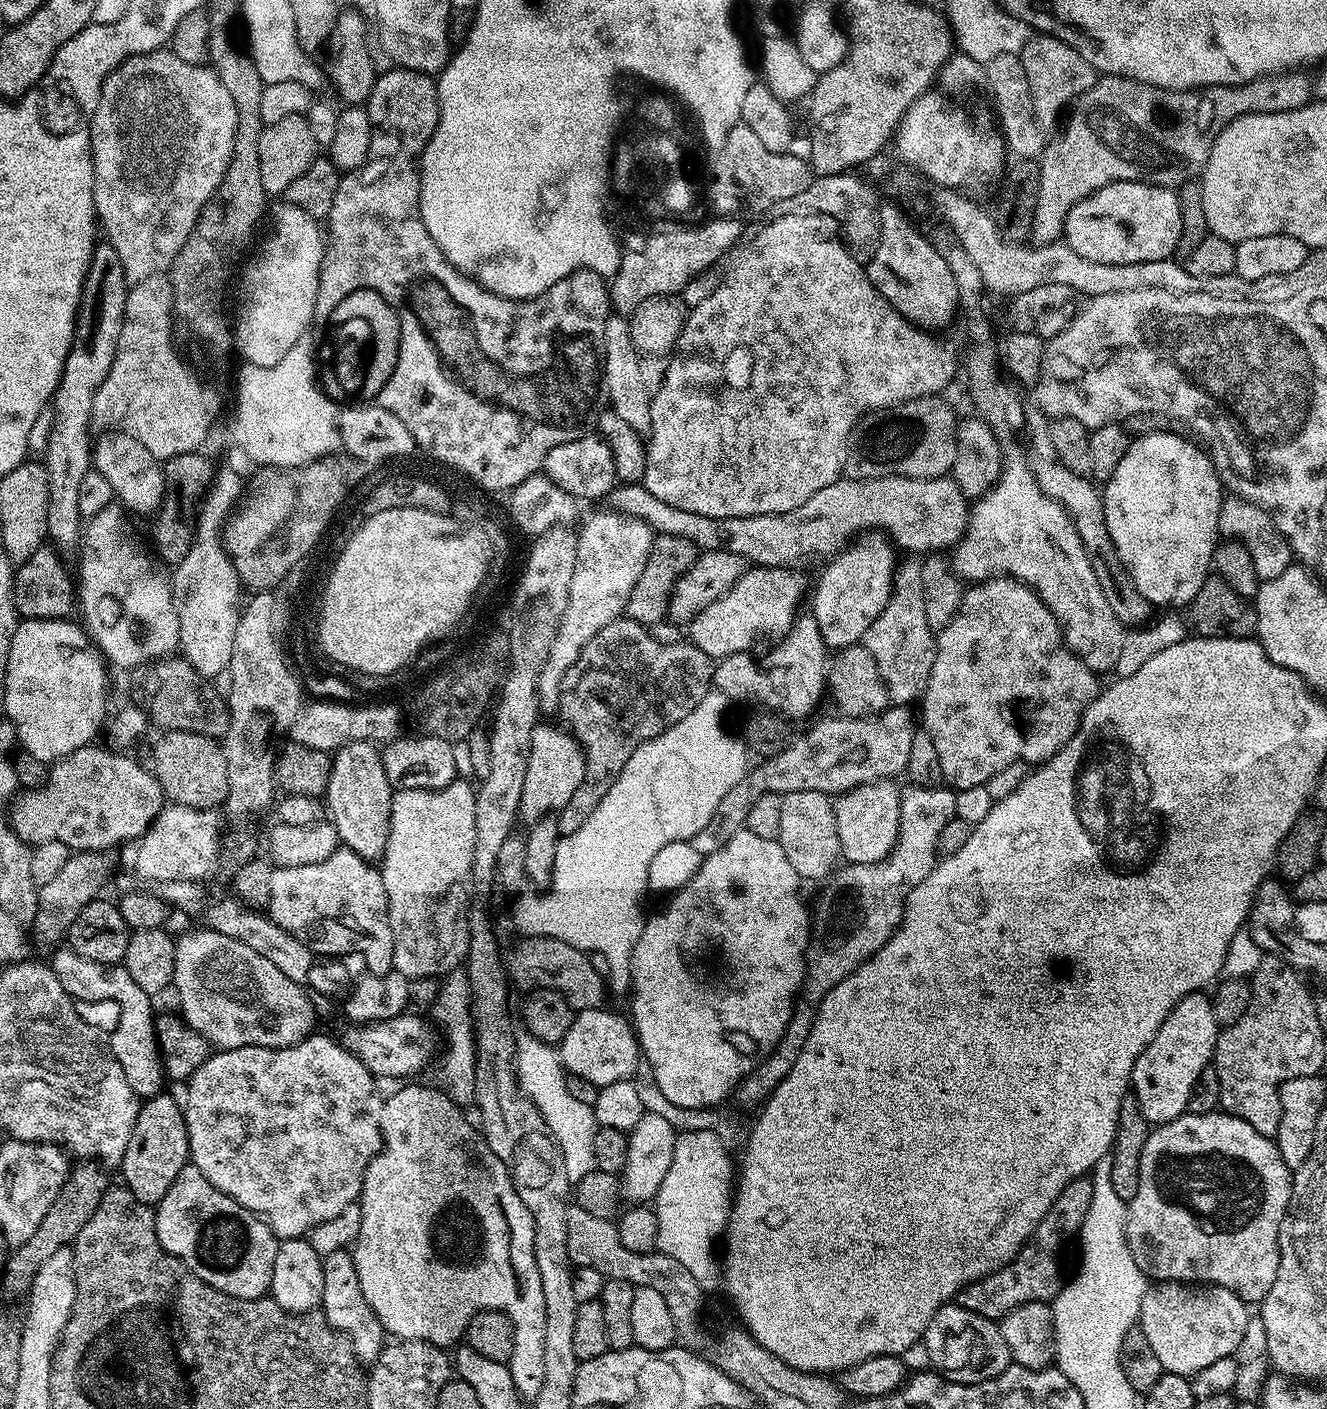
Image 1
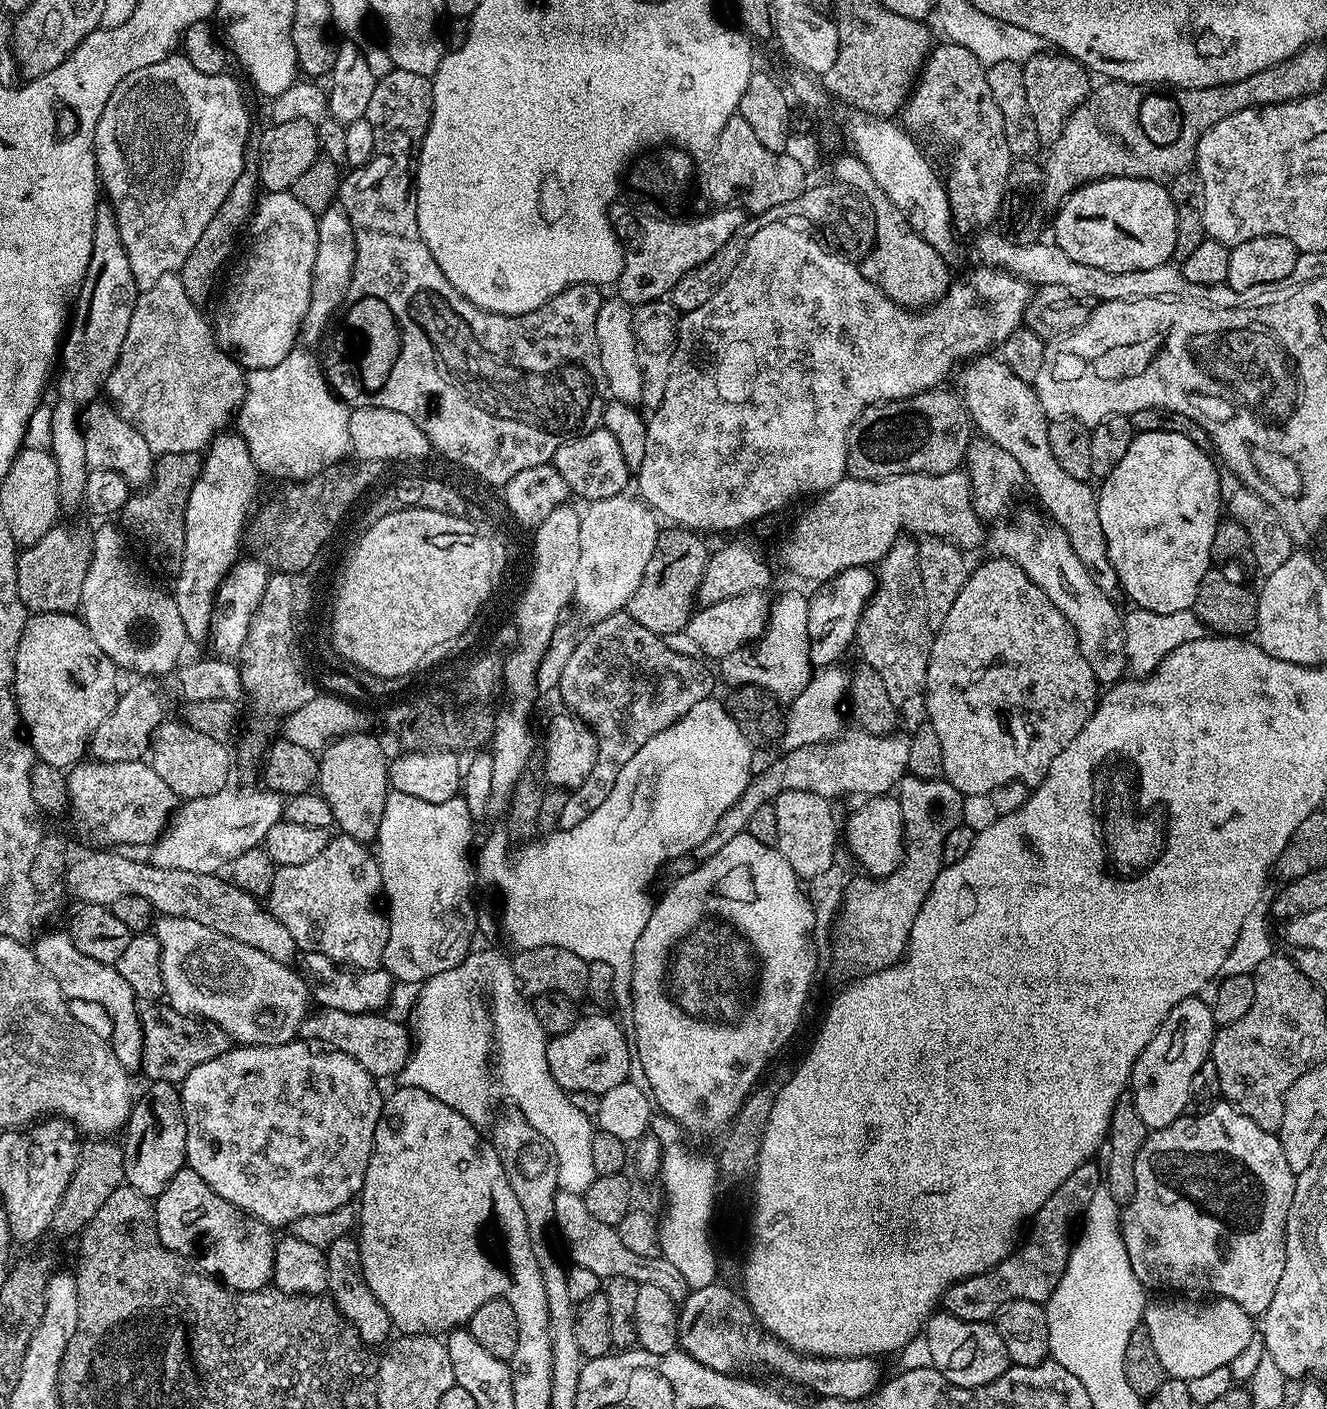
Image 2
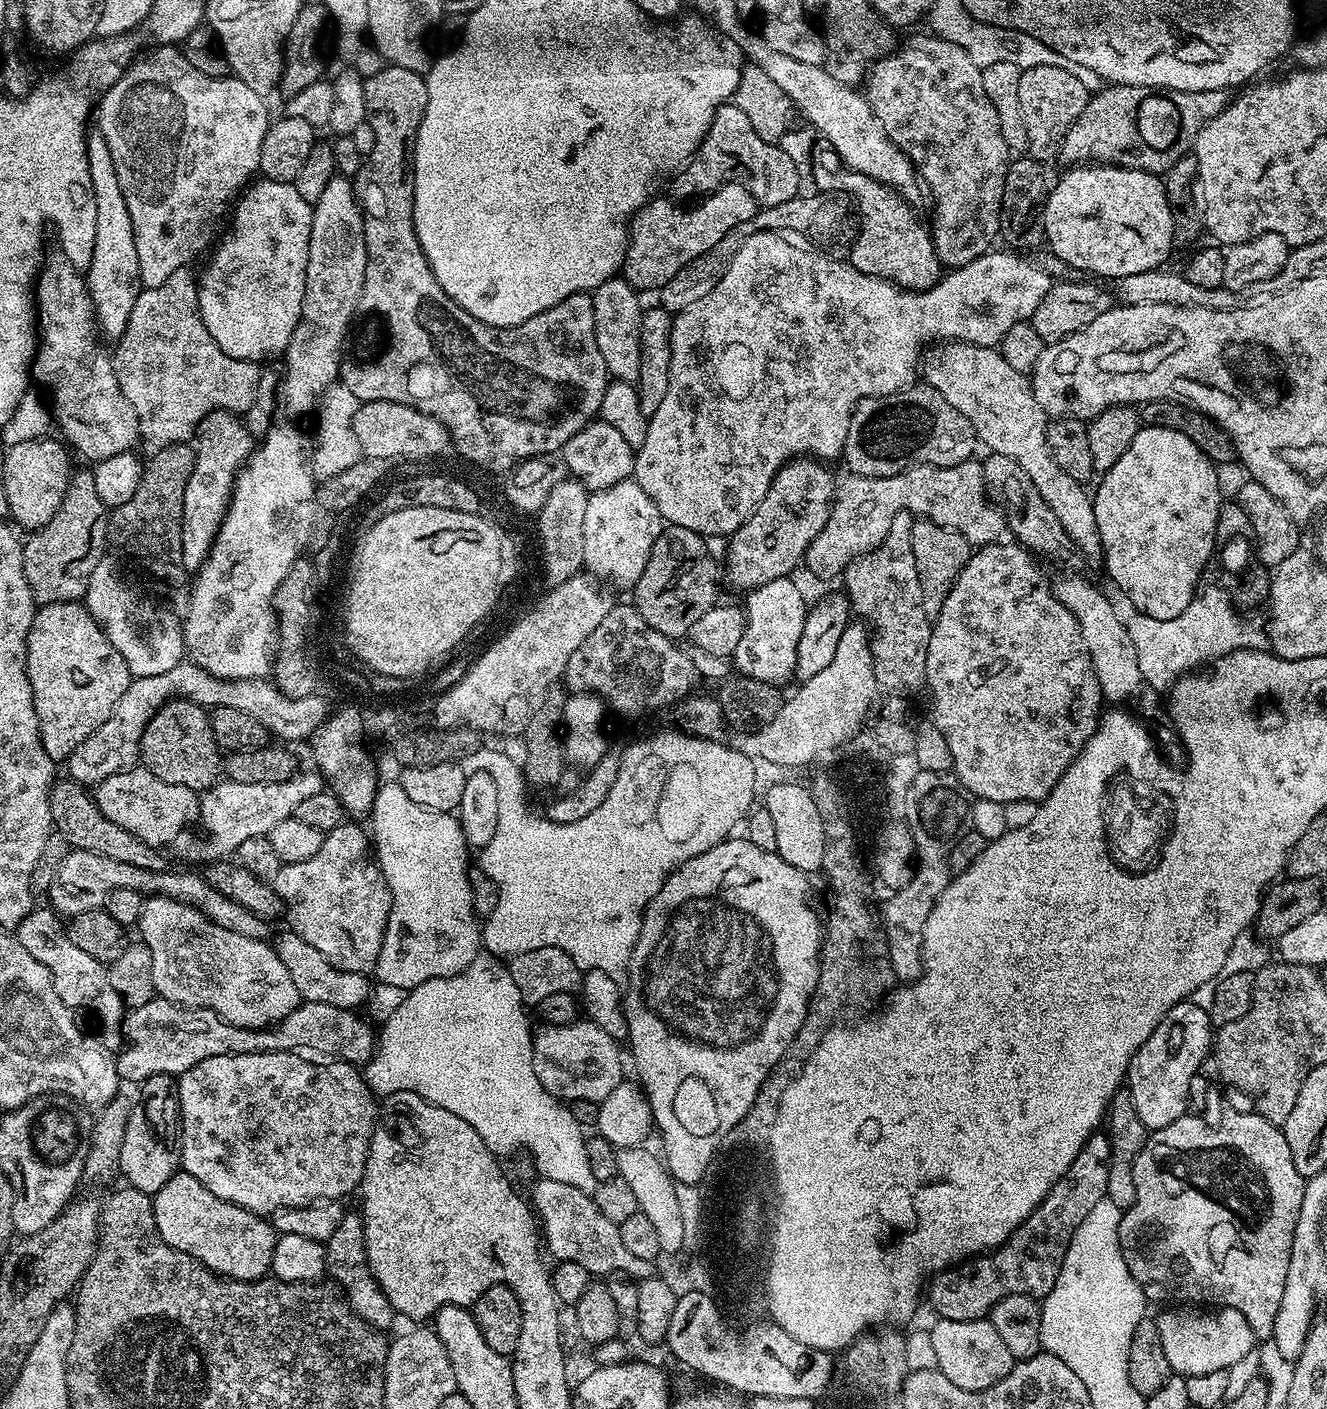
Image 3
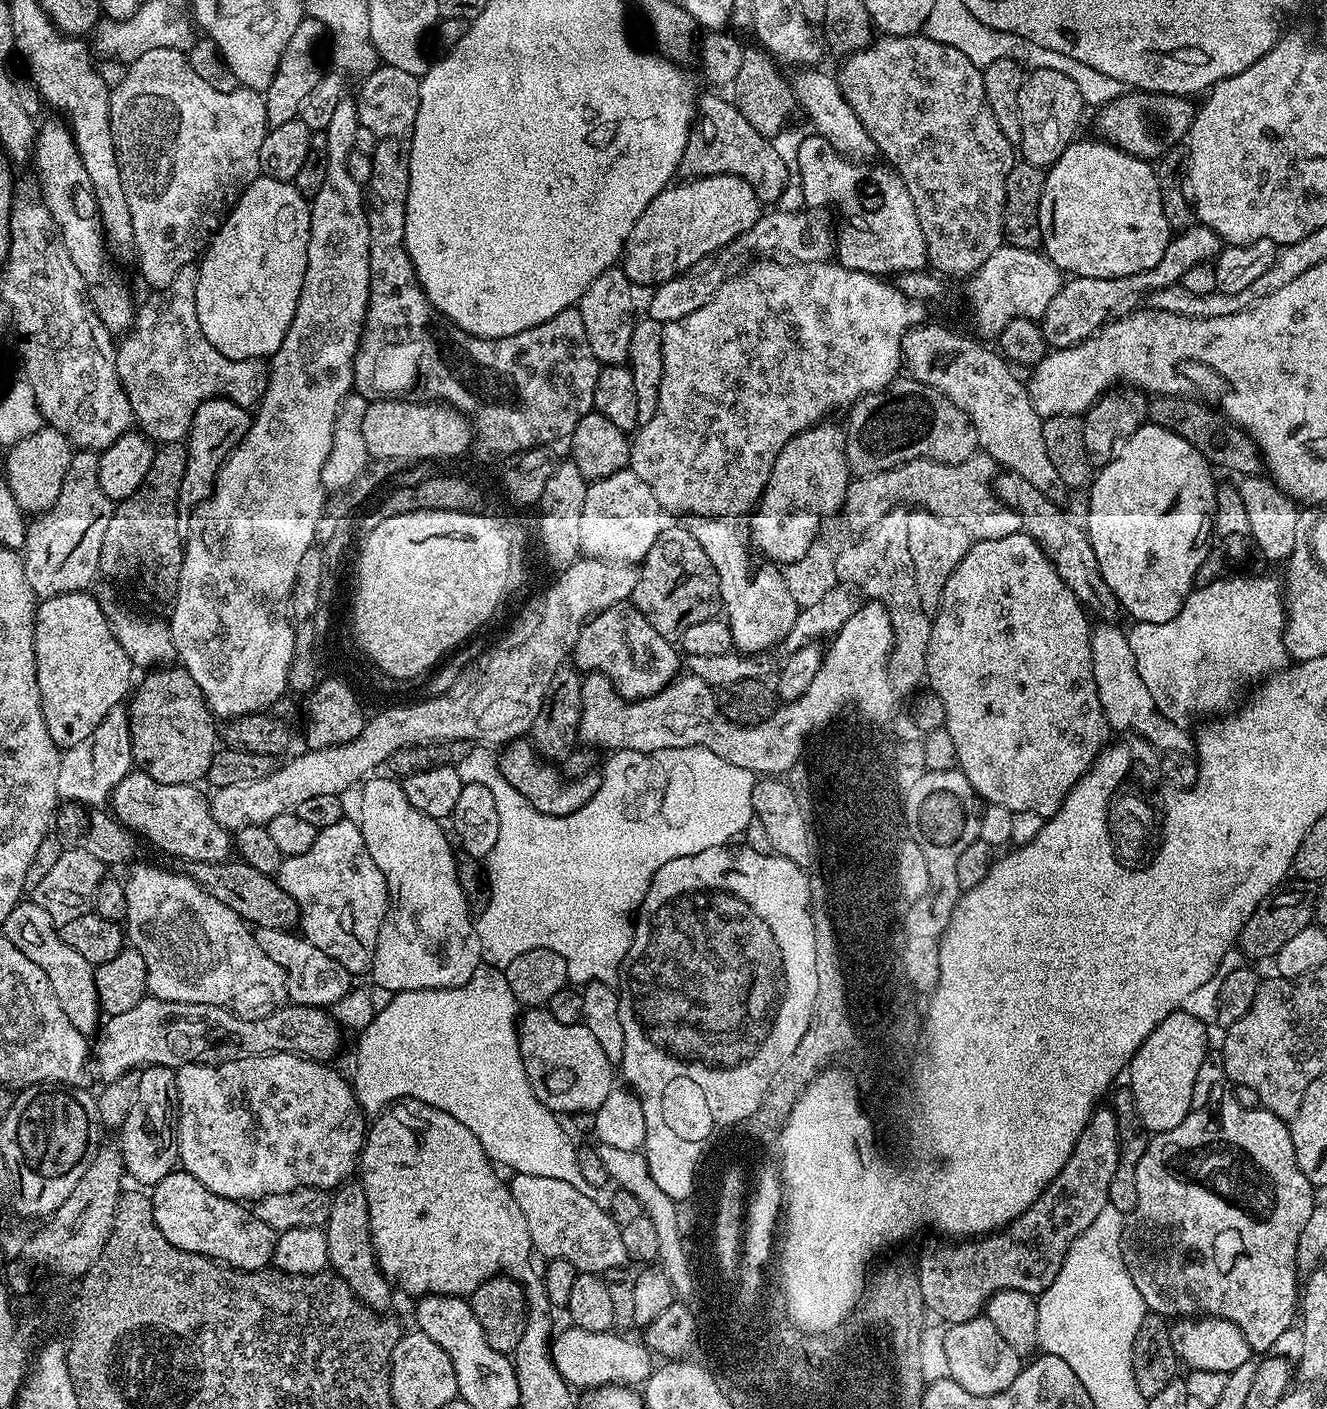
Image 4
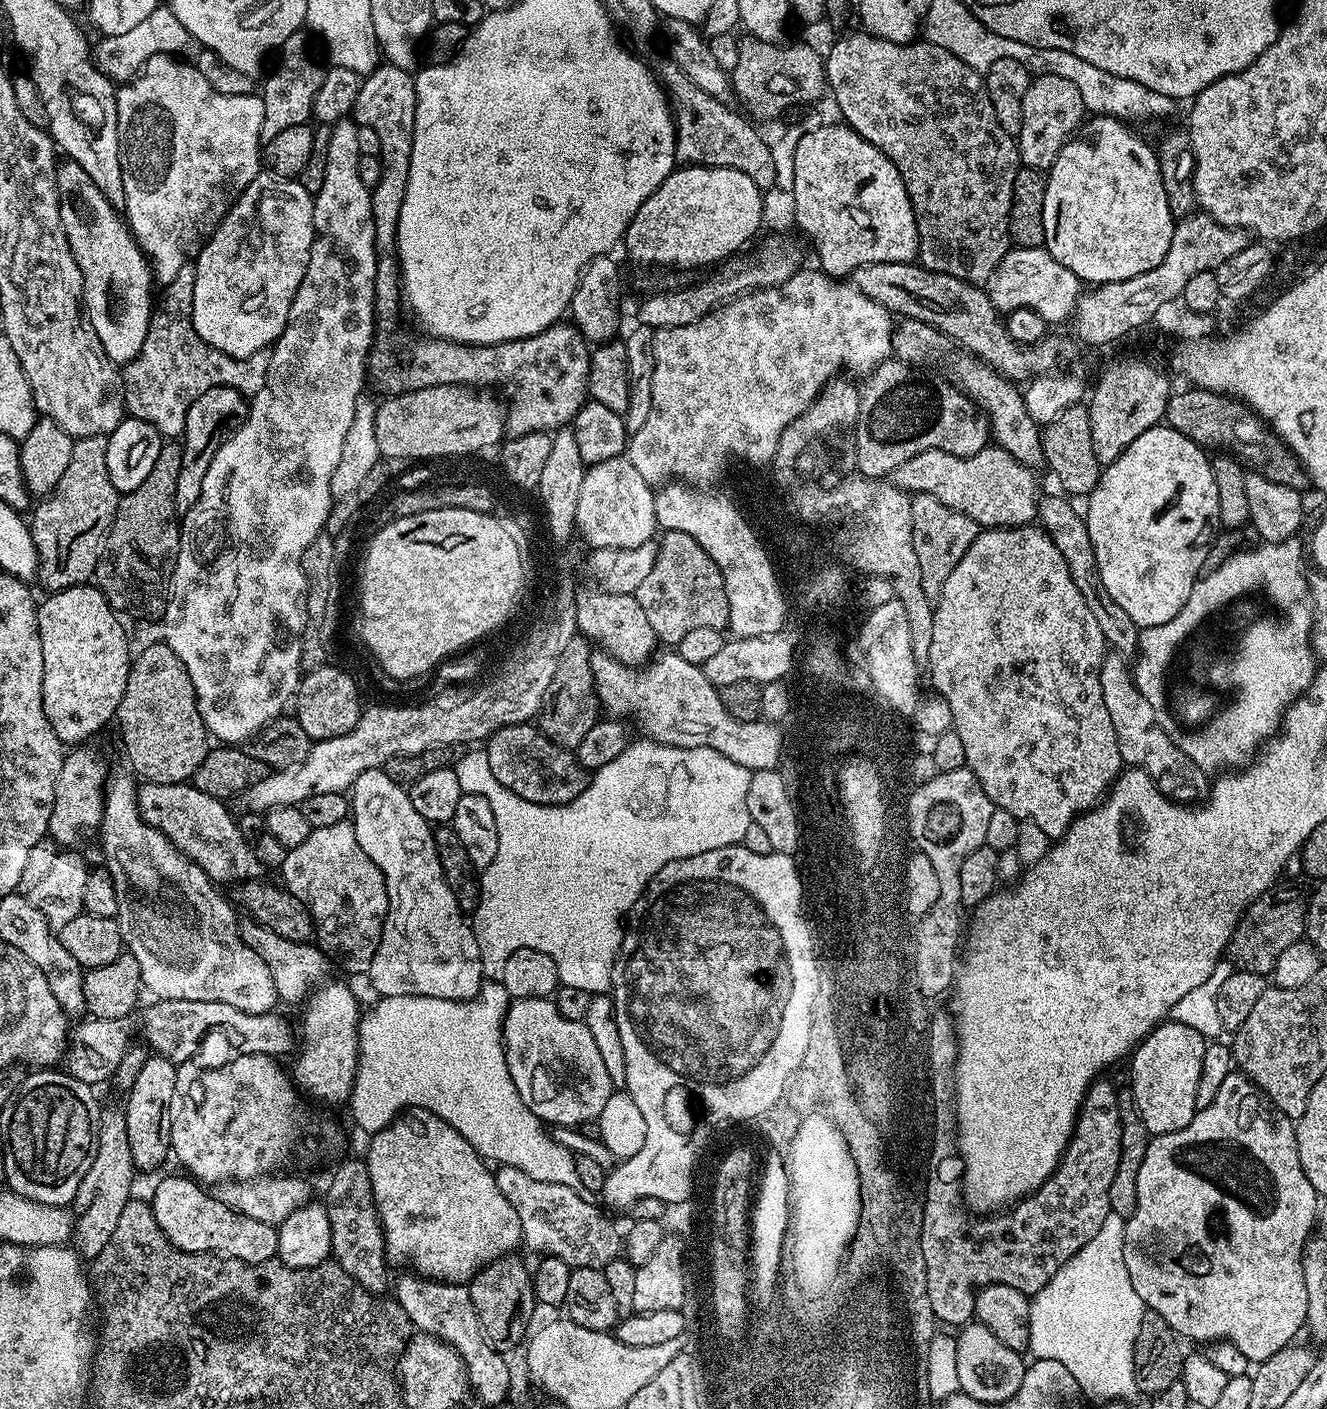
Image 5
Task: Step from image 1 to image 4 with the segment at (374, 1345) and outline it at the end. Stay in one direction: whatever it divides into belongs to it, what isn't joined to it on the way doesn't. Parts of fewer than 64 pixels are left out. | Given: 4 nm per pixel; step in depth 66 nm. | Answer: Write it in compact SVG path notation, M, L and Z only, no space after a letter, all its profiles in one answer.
M345 1182L331 1193L331 1197L330 1218L324 1228L328 1268L340 1275L342 1282L350 1286L350 1290L367 1308L373 1308L381 1314L387 1313L392 1304L394 1285L384 1277L376 1261L364 1186L359 1182Z

